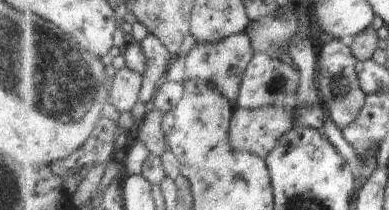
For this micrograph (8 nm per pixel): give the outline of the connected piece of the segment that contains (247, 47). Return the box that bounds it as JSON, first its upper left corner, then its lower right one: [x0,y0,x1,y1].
[186,33,255,106]

